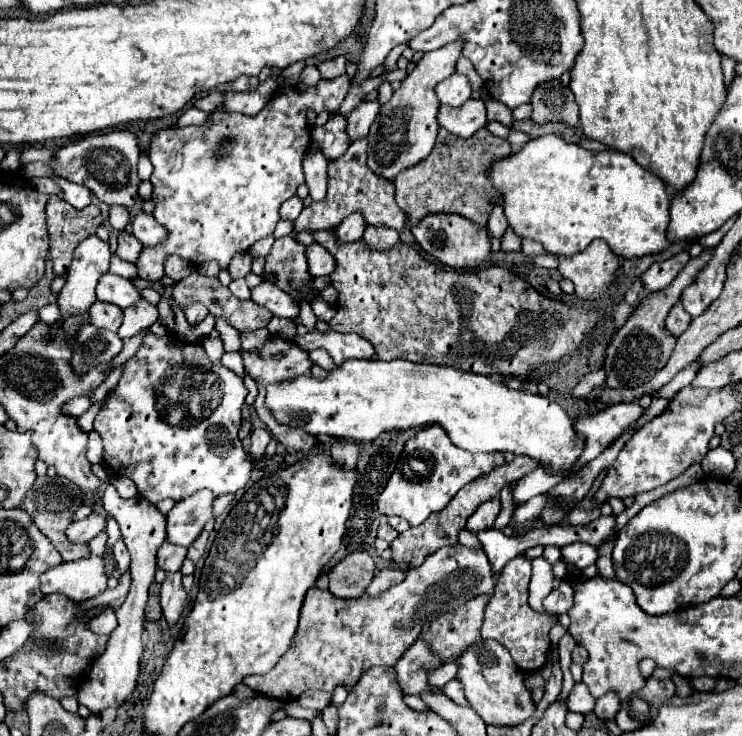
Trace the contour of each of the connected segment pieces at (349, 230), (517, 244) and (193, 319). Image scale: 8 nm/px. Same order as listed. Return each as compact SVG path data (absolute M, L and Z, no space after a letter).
M354 213L352 217L346 217L338 227L334 227L332 235L336 237L338 243L354 243L360 241L364 229L366 229L364 217L360 213Z
M506 229L504 237L502 237L502 251L506 251L506 253L520 253L522 251L522 239L516 237L516 233L512 233L510 229Z
M196 303L196 305L188 305L188 309L184 309L184 313L186 313L186 319L190 325L198 325L198 323L202 323L202 319L206 319L208 309L204 309L204 305Z

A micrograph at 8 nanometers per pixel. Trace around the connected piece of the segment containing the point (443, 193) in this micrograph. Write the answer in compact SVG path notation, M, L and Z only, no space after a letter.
M482 127L468 139L440 129L436 149L432 149L432 153L424 161L420 161L420 165L414 165L412 169L406 169L404 173L400 173L400 177L396 177L396 203L412 223L418 223L434 213L456 213L474 221L476 225L486 225L488 215L500 201L500 197L492 189L492 185L488 185L484 173L492 161L510 153L510 143L506 139L494 137L486 127Z

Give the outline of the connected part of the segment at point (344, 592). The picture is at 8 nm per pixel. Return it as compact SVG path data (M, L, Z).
M352 553L328 573L328 579L330 579L328 589L336 597L356 599L366 591L374 573L376 573L376 567L368 553Z

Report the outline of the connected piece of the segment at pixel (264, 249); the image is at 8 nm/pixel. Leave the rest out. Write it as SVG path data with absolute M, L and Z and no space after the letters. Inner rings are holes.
M270 235L270 237L264 237L264 239L260 239L258 243L254 243L248 253L250 253L254 259L266 257L266 255L270 253L270 249L272 249L272 243L274 243L274 237L272 237L272 235Z

